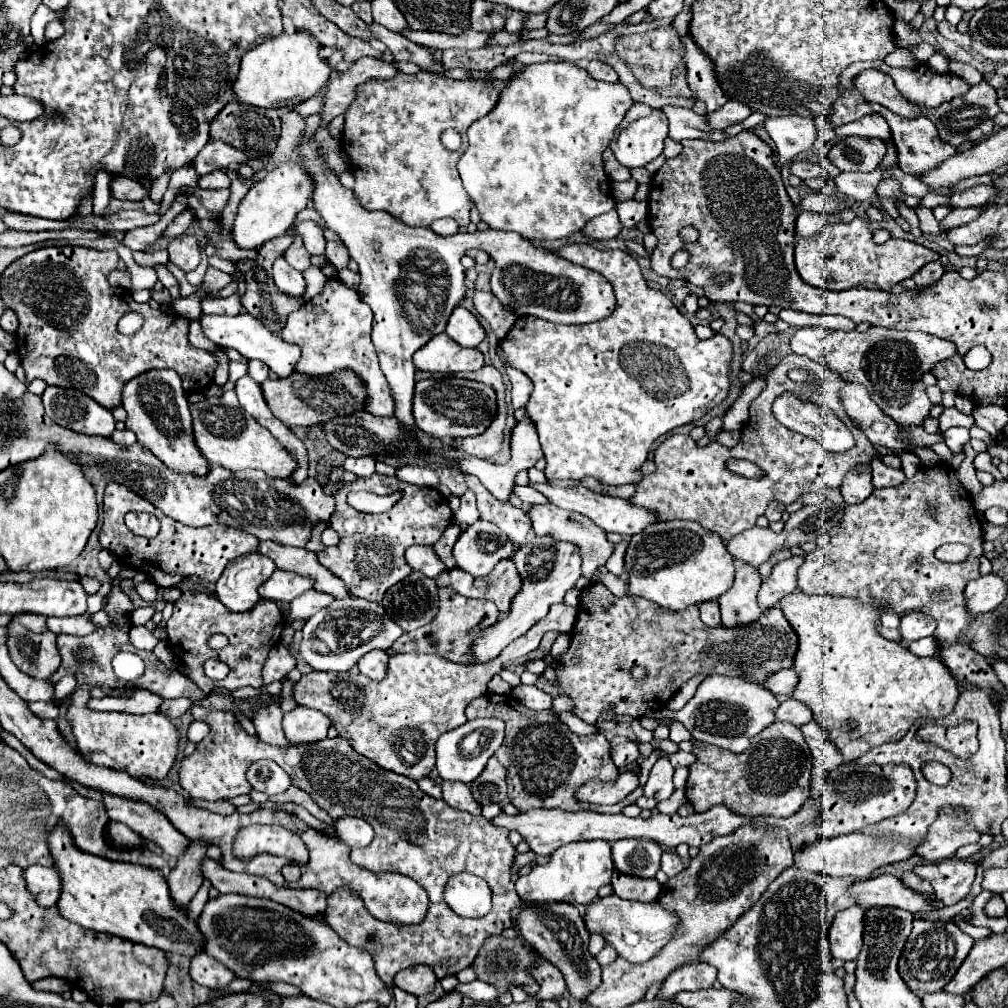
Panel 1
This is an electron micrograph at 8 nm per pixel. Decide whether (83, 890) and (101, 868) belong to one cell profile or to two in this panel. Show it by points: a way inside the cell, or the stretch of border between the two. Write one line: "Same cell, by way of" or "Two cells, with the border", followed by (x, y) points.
Same cell, by way of (94, 881)

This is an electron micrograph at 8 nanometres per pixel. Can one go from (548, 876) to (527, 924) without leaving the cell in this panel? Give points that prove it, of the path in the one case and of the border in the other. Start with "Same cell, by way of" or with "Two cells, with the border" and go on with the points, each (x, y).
Two cells, with the border (523, 902), (527, 902), (530, 904), (545, 904), (552, 902), (569, 901), (569, 903), (577, 905)

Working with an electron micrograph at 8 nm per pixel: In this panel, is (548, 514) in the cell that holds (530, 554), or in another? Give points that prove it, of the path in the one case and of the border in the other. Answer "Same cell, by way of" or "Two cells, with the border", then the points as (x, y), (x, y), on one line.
Two cells, with the border (537, 537), (551, 537), (556, 542), (564, 541), (574, 544), (581, 558), (582, 575)

